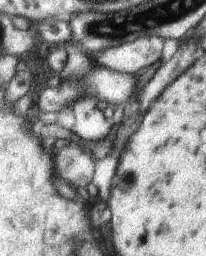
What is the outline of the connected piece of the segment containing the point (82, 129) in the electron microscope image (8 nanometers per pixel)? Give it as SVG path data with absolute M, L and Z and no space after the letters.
M82 94L73 103L72 113L75 116L73 131L85 144L108 137L114 127L112 121L106 119L106 115L96 107L98 100L98 96Z

